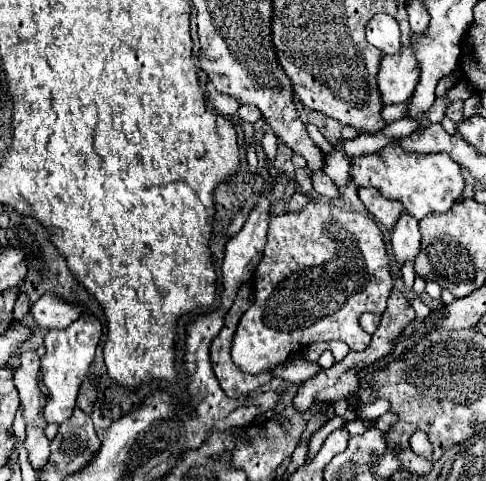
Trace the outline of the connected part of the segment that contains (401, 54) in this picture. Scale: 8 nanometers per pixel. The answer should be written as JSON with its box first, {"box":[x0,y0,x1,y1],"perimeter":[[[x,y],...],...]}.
{"box":[378,47,420,105],"perimeter":[[[402,47],[396,55],[382,55],[378,67],[378,91],[382,105],[402,103],[412,95],[420,71],[412,57],[412,47]]]}

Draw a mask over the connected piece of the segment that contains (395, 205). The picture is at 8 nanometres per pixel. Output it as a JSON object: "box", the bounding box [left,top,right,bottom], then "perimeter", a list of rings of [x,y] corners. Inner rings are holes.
{"box":[358,189,404,231],"perimeter":[[[358,189],[358,195],[364,203],[364,207],[368,209],[368,213],[382,225],[386,227],[388,231],[394,229],[394,225],[398,223],[400,219],[400,213],[404,211],[402,205],[398,201],[388,201],[384,199],[378,191],[374,189]]]}

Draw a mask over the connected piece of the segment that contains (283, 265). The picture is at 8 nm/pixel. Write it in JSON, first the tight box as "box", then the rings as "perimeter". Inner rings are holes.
{"box":[232,195,392,375],"perimeter":[[[308,195],[308,205],[304,209],[280,217],[274,215],[270,219],[268,243],[254,273],[254,303],[242,315],[234,333],[232,359],[240,371],[256,375],[284,363],[288,355],[312,343],[340,339],[348,343],[350,351],[364,351],[370,343],[370,335],[358,325],[358,317],[366,311],[384,313],[392,285],[390,259],[376,221],[356,211],[340,211],[340,207],[328,205],[316,195]]]}

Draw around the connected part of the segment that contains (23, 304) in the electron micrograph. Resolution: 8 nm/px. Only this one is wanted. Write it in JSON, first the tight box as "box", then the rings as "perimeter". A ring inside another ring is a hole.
{"box":[13,292,30,321],"perimeter":[[[21,292],[13,309],[13,318],[16,321],[20,321],[30,309],[30,300],[26,293]]]}

